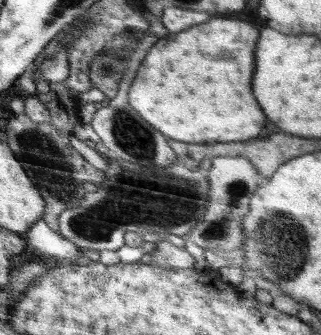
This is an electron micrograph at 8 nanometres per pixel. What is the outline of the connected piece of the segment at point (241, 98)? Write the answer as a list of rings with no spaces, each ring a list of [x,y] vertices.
[[[215,17],[205,25],[193,27],[185,33],[171,33],[155,45],[130,89],[132,106],[165,135],[187,141],[187,143],[225,143],[225,141],[247,141],[261,133],[265,127],[265,113],[257,105],[251,93],[253,75],[253,49],[257,45],[259,31],[241,19]]]

